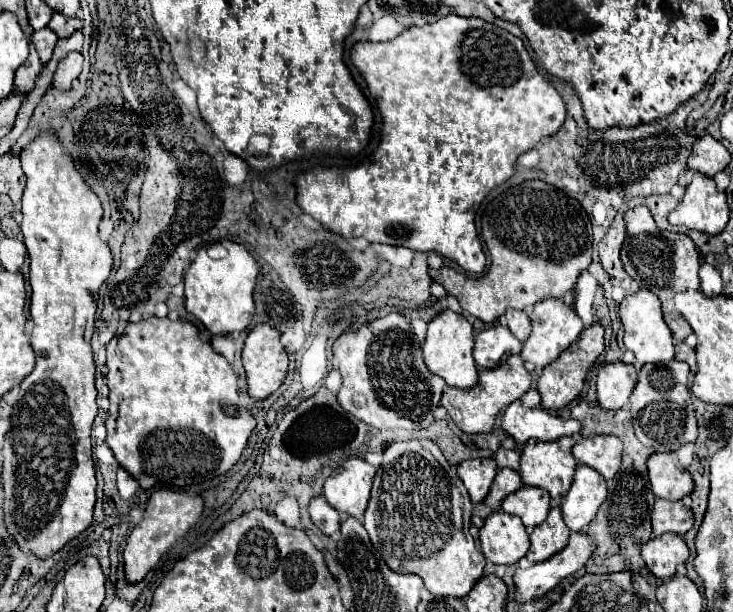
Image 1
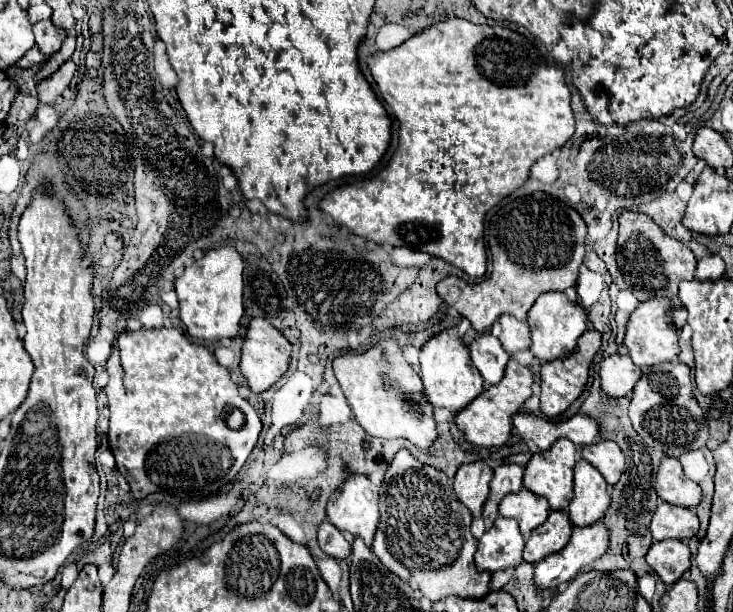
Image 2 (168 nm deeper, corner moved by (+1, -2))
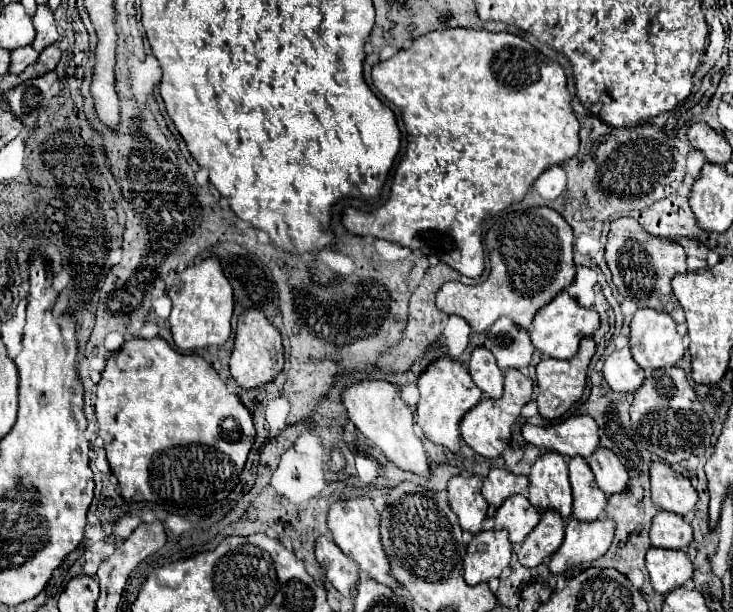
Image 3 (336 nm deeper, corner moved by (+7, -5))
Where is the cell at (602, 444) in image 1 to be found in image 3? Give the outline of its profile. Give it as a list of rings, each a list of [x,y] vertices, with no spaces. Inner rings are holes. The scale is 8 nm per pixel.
[[[598,447],[588,457],[588,465],[590,465],[590,469],[592,469],[594,477],[596,477],[596,485],[606,495],[622,493],[622,489],[626,489],[626,485],[628,485],[628,471],[620,463],[618,455],[612,453],[610,449]]]

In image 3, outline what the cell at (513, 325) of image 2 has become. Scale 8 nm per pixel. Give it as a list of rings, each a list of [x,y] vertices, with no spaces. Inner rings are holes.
[[[502,317],[494,323],[494,327],[488,331],[484,347],[494,353],[498,367],[504,373],[508,369],[526,369],[536,351],[528,331],[514,325],[508,317]]]

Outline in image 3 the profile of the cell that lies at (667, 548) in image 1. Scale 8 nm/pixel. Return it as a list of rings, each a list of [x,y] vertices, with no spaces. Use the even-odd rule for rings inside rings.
[[[656,549],[646,553],[646,567],[650,573],[650,583],[656,593],[670,593],[692,579],[692,563],[684,551]]]

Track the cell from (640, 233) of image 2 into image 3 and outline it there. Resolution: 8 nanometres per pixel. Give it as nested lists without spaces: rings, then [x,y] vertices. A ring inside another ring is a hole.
[[[620,217],[610,223],[604,259],[620,295],[634,299],[638,307],[652,307],[658,311],[666,311],[676,323],[684,323],[684,311],[670,287],[672,277],[676,273],[686,271],[686,253],[678,243],[648,235],[636,219]]]

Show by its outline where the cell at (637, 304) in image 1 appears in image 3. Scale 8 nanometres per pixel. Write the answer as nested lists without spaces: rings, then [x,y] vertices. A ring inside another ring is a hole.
[[[638,309],[630,323],[630,345],[642,369],[662,369],[674,365],[684,355],[682,335],[668,313]]]

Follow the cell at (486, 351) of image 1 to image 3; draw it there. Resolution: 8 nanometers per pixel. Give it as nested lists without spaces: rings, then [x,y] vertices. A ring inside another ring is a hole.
[[[476,347],[472,351],[470,363],[468,363],[468,371],[472,375],[472,381],[482,389],[484,397],[488,397],[488,399],[502,397],[504,375],[498,369],[498,365],[494,361],[494,355],[488,349]]]

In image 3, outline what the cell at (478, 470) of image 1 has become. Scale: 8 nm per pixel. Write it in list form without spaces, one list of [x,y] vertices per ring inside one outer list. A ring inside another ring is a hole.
[[[452,477],[448,481],[448,499],[452,511],[458,515],[460,527],[476,535],[482,529],[482,521],[486,517],[486,501],[480,493],[478,477]]]

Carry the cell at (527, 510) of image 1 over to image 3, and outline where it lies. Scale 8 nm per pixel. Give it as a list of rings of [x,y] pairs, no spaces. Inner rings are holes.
[[[512,495],[494,515],[494,529],[506,529],[510,543],[522,543],[540,521],[540,511],[524,495]]]

